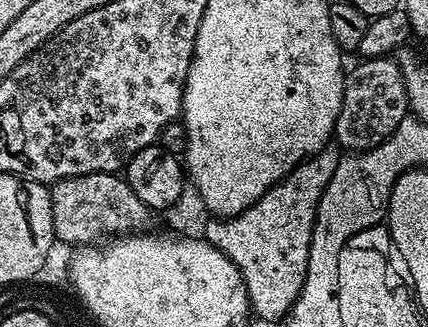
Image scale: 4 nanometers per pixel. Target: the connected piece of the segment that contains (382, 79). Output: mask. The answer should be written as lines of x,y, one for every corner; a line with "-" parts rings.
376,56
363,59
354,69
345,73
342,82
342,101
340,102
340,114
336,118
333,139
337,147
349,150
351,153
367,152
369,148
375,148
382,144
400,126
400,122
407,119
408,105
406,102
406,87
402,77
402,67
397,59
385,56

